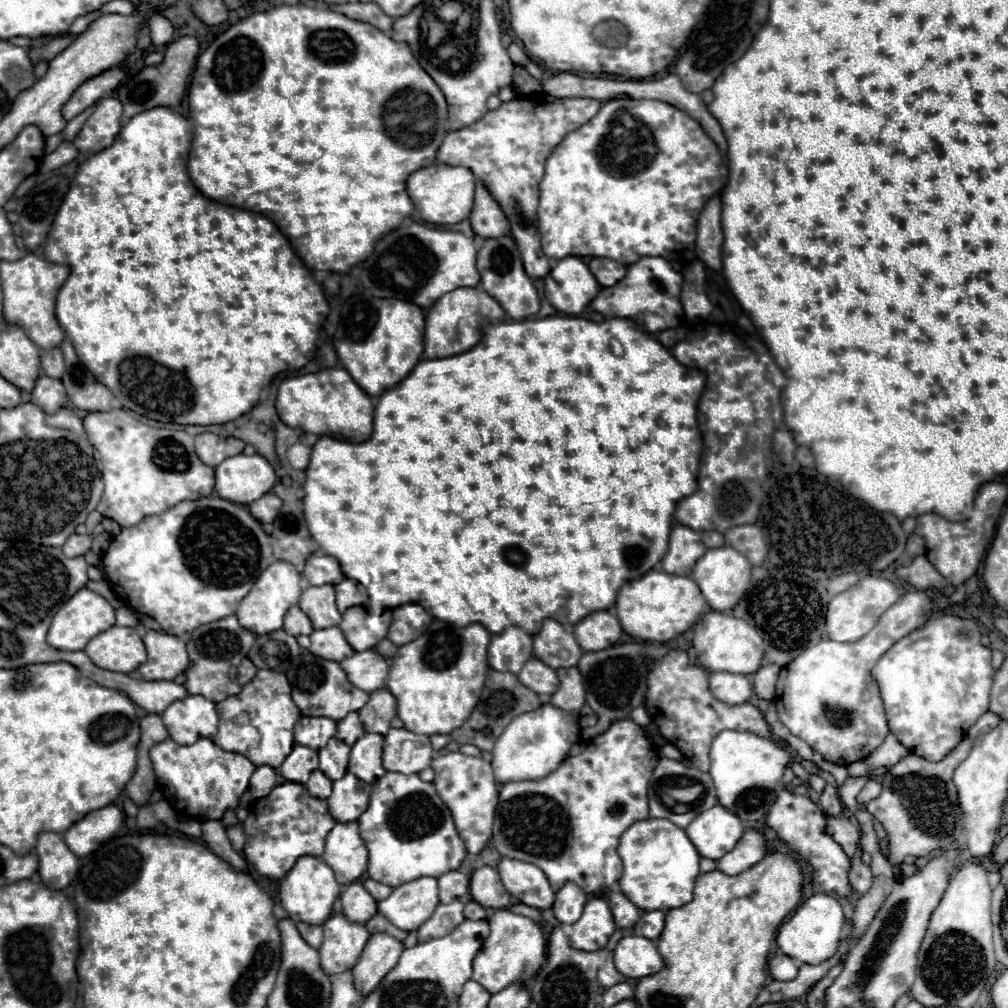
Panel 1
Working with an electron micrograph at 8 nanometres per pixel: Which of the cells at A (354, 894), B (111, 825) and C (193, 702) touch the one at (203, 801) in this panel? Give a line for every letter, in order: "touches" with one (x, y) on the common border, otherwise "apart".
A: apart
B: apart
C: touches (188, 744)

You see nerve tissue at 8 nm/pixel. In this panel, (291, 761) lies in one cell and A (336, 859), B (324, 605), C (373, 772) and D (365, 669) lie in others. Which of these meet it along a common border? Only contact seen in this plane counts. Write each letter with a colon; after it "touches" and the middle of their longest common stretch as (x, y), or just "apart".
A: apart
B: apart
C: apart
D: apart

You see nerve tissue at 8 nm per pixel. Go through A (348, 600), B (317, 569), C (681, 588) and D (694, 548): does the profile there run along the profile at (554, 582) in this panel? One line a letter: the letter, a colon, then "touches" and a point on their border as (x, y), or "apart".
A: touches (358, 582)
B: touches (336, 559)
C: touches (628, 582)
D: touches (668, 540)

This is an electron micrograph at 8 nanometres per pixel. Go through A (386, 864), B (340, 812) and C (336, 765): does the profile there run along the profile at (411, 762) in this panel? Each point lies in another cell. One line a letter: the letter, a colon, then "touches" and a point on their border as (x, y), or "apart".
A: touches (402, 772)
B: apart
C: apart

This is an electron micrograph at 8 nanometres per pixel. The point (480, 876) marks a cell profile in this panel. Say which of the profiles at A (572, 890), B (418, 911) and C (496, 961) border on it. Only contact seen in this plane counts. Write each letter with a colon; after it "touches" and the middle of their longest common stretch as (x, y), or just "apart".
A: apart
B: apart
C: touches (501, 908)

